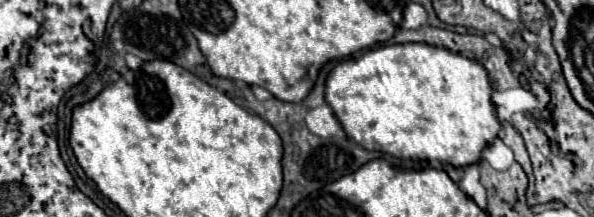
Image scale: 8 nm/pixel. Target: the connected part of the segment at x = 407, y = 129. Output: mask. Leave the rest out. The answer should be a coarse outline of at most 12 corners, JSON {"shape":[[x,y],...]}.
{"shape":[[426,43],[340,61],[326,101],[368,151],[454,167],[498,137],[478,61]]}

